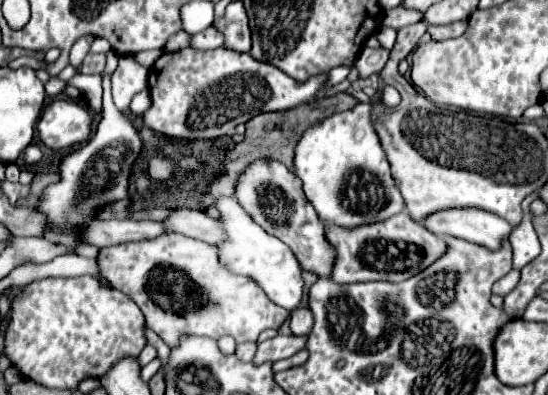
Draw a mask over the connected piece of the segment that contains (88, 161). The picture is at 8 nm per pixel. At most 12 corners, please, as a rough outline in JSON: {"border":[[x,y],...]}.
{"border":[[103,99],[89,143],[61,161],[37,211],[79,245],[75,227],[127,197],[141,151],[133,123]]}

